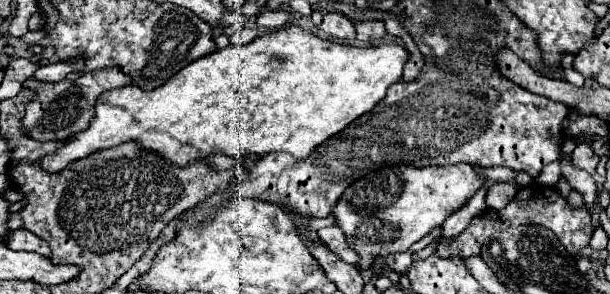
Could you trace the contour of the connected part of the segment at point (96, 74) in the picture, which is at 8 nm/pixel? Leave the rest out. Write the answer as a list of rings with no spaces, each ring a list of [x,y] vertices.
[[[104,67],[104,69],[94,69],[90,73],[84,73],[76,81],[62,79],[58,83],[44,83],[34,77],[24,81],[24,87],[30,87],[38,93],[34,101],[26,105],[26,115],[24,115],[24,129],[28,131],[30,137],[38,141],[56,141],[56,139],[68,139],[74,137],[90,125],[94,119],[94,105],[98,97],[110,89],[122,87],[122,83],[130,83],[130,77],[124,75],[116,67]]]

